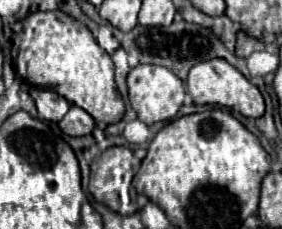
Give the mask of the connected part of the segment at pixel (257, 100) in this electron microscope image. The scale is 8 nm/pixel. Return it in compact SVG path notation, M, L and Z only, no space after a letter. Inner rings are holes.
M208 59L194 65L188 73L188 93L198 105L222 105L242 113L244 117L262 117L264 99L254 83L250 83L236 67L226 63L226 59Z

